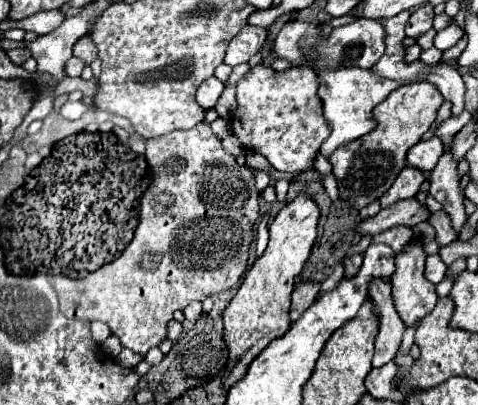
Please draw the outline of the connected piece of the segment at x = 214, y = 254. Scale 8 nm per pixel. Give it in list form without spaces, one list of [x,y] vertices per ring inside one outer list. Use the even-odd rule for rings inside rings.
[[[198,123],[188,131],[172,131],[146,141],[146,159],[154,179],[142,197],[140,221],[134,239],[118,259],[96,269],[84,279],[68,279],[56,275],[54,291],[60,299],[60,311],[68,319],[104,321],[124,347],[146,355],[150,347],[158,347],[166,339],[166,325],[174,311],[184,309],[192,301],[204,301],[210,295],[234,287],[248,261],[252,227],[258,219],[260,191],[248,167],[240,167],[236,159],[224,151],[222,141],[212,133],[208,123]]]

